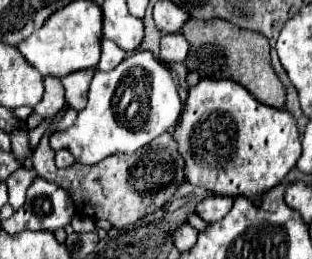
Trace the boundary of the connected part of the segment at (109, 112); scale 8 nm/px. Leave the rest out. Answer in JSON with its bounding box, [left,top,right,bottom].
[49,51,181,165]

